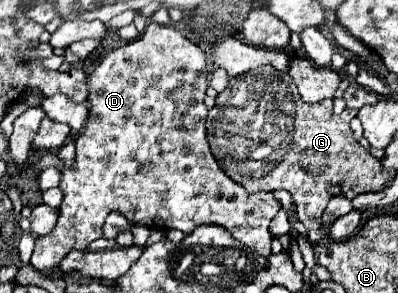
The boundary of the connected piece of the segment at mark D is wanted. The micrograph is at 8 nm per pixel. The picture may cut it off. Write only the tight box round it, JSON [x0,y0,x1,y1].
[31,23,281,271]

